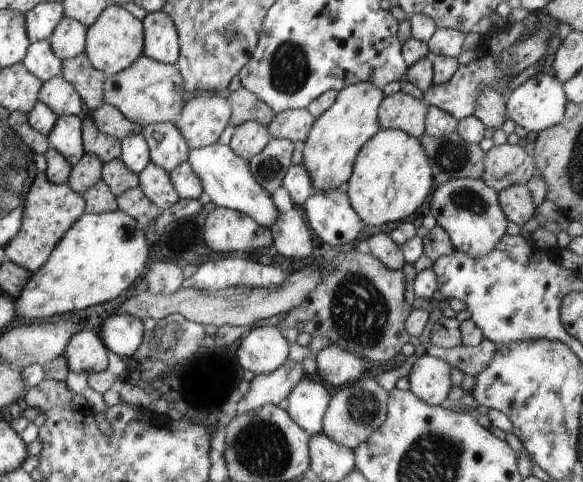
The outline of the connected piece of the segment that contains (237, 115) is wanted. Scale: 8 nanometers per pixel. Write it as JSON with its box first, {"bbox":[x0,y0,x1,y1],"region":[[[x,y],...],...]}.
{"bbox":[227,86,276,129],"region":[[[242,86],[232,93],[230,92],[227,99],[232,105],[232,115],[230,116],[232,129],[244,122],[258,122],[267,126],[276,115],[269,104],[258,99],[254,92],[248,91]]]}

